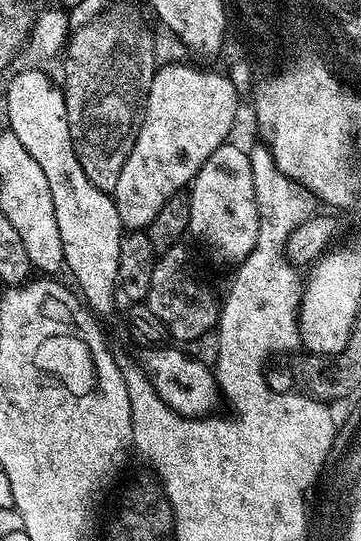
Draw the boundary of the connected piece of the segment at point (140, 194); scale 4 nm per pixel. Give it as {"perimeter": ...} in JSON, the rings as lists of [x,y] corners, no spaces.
{"perimeter":[[[165,64],[158,67],[153,75],[151,90],[145,107],[145,118],[135,138],[135,146],[123,162],[123,171],[119,174],[119,186],[111,193],[115,206],[119,210],[122,225],[129,230],[148,229],[149,223],[163,210],[163,202],[171,194],[186,191],[192,184],[200,168],[221,144],[230,139],[229,131],[237,120],[239,97],[235,86],[224,71],[208,72],[205,68],[192,68],[189,64]]]}

